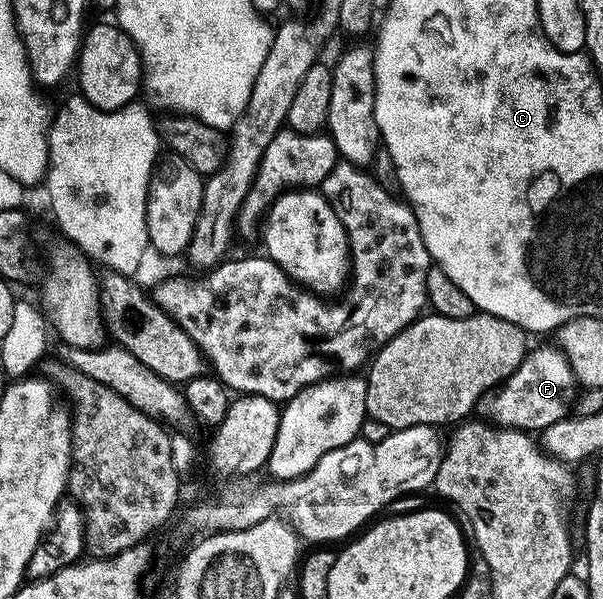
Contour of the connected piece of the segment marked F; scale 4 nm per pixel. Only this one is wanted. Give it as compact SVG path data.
M553 344L537 346L534 350L532 347L519 369L496 387L495 393L488 399L488 417L497 426L507 426L511 430L542 432L556 421L568 418L578 397L579 383L563 351Z

